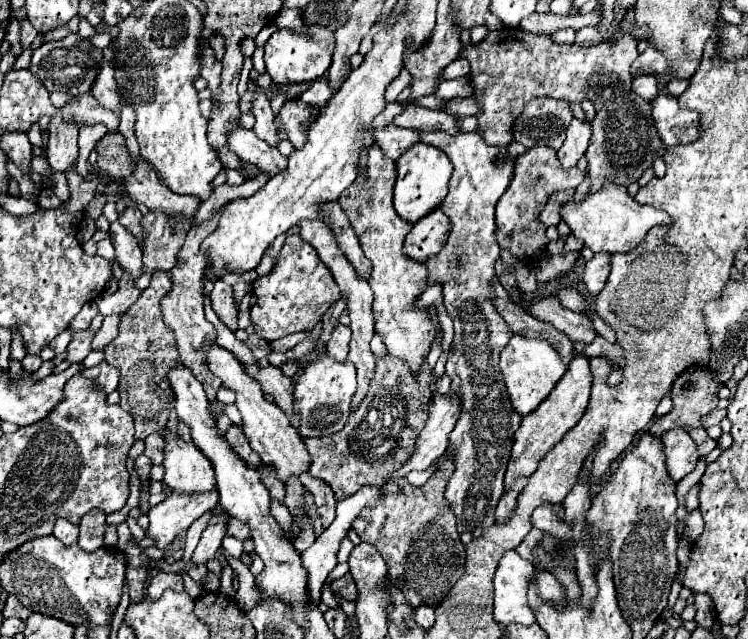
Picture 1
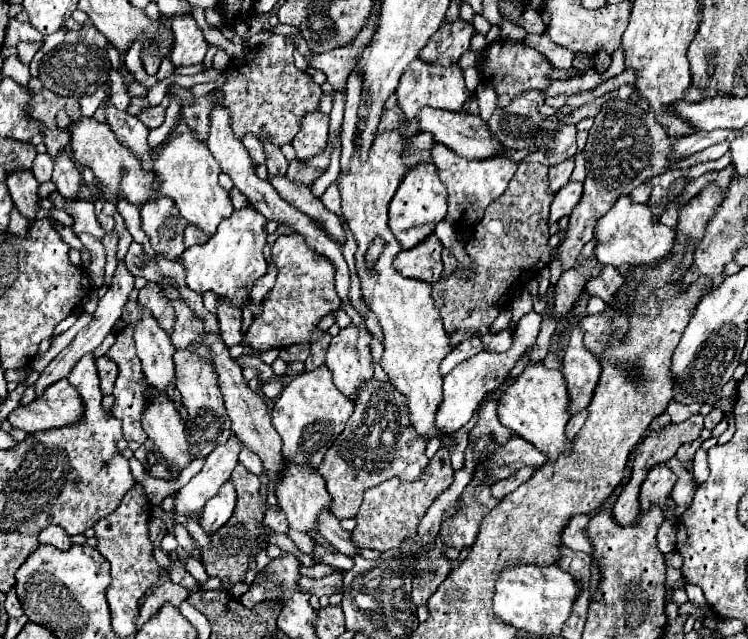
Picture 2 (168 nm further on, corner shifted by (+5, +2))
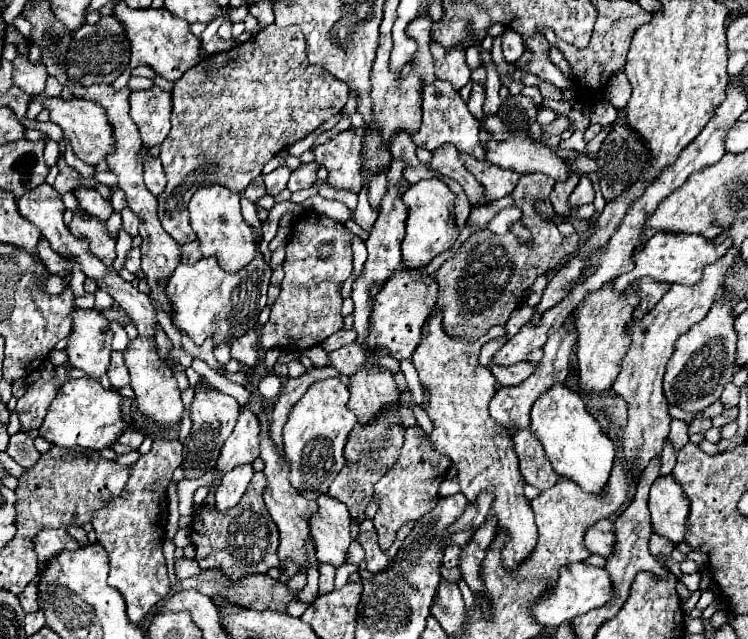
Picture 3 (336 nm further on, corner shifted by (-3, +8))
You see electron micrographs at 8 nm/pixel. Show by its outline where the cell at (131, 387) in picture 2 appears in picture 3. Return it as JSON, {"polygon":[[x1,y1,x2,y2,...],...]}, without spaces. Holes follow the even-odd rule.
{"polygon":[[130,428,127,434,123,434,123,440,121,440,121,444,125,444,125,446,131,446,131,450,139,450,139,446,141,446,141,442,145,440,145,434,143,432,139,432,139,430]]}

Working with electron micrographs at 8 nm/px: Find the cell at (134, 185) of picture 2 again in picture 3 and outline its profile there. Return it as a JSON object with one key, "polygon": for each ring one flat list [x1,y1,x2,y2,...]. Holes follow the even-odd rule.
{"polygon":[[47,98,43,102,43,108,49,110,49,120,59,124,65,132,65,136,71,138,71,146,73,152,77,154,77,158,81,158,87,164,97,164,101,158,105,158,111,150,113,150,113,128,109,126,107,114,105,110,93,102,93,100,83,100,83,98,71,98,71,100,63,100,63,98]]}

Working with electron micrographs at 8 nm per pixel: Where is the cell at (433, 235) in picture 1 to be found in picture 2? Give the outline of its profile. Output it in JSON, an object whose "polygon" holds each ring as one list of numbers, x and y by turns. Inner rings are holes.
{"polygon":[[433,232,431,236,427,236,427,240,419,242,415,248,401,250,395,258,395,270,407,278,419,278,433,284,439,280,439,274,443,270,441,250,443,244]]}

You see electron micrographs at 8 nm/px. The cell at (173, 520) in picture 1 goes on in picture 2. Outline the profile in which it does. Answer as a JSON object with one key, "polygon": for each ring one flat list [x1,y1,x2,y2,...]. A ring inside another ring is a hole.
{"polygon":[[229,438,225,444,217,446,205,460,205,466,199,474,195,474,187,486,175,492,175,510,177,516,199,516,205,502,213,498,219,488,229,480,231,470,237,464,237,456,241,450,241,442,237,438]]}

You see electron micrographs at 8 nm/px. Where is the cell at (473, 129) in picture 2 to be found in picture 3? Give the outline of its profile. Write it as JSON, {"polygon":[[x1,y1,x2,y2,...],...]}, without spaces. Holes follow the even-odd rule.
{"polygon":[[509,136,503,142,491,140,487,146,487,160,501,168,513,168,519,174,543,172,557,182,567,180,573,168,561,160,543,142,533,142,527,136]]}

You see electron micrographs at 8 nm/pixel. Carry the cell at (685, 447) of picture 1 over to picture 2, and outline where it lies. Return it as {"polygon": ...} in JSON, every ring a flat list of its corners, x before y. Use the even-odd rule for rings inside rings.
{"polygon":[[667,462,651,468,645,482,641,484,641,496,639,496,641,506,649,508,651,504,657,504,659,508,665,510,665,516,671,518,671,510,667,508,667,496,671,494,675,482,677,482,677,476,667,466]]}

